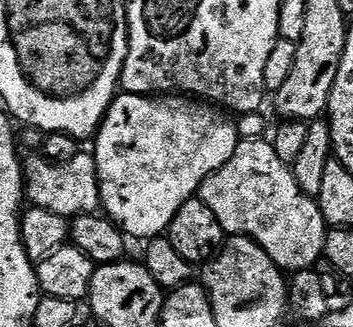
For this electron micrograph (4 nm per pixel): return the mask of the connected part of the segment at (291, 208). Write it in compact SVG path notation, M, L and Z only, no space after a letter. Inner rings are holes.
M238 140L231 159L205 178L199 196L211 207L226 235L258 241L286 274L312 269L322 260L327 226L321 206L295 183L292 168L275 155L272 140Z

